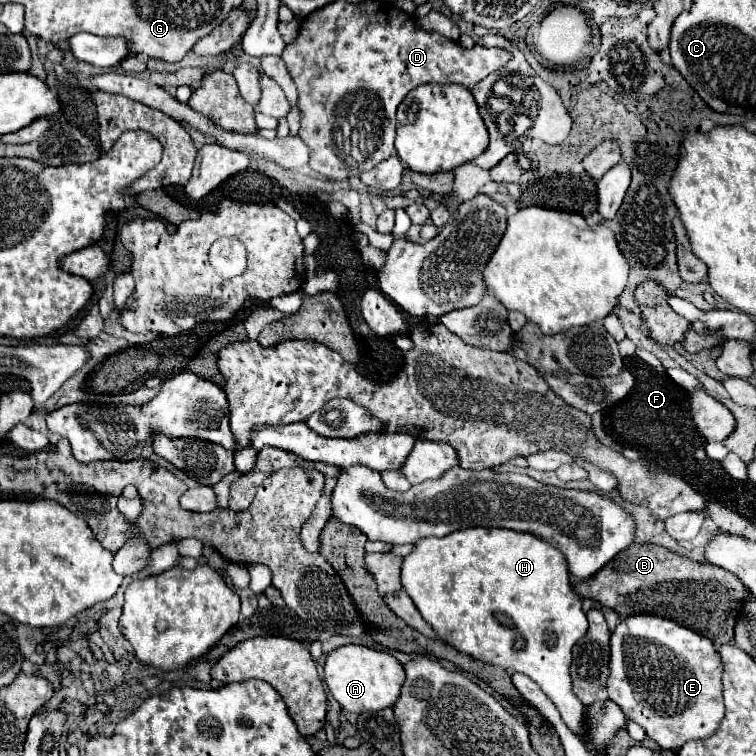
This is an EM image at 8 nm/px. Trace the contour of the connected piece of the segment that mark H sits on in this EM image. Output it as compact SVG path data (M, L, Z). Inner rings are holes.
M466 528L444 538L422 538L404 558L402 588L440 640L474 660L530 676L554 706L558 706L566 726L588 748L588 734L584 732L588 730L586 708L576 698L570 678L572 646L588 630L588 620L580 598L570 586L566 560L552 544L532 534L504 528Z

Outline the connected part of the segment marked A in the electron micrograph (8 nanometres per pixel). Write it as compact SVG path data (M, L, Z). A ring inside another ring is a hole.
M350 644L350 646L340 646L326 656L324 678L330 694L344 710L362 714L394 706L404 682L404 668L388 652L378 652L366 646Z

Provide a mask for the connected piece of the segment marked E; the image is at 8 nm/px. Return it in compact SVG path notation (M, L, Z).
M648 614L624 618L610 638L608 698L646 730L660 748L678 750L688 740L710 738L722 718L722 662L714 644L672 620Z

